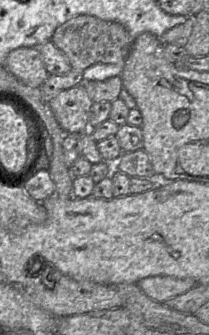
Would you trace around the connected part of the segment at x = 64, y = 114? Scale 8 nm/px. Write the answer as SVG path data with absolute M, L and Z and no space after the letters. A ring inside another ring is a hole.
M83 83L62 90L49 99L56 120L66 133L84 133L89 130L93 103Z

